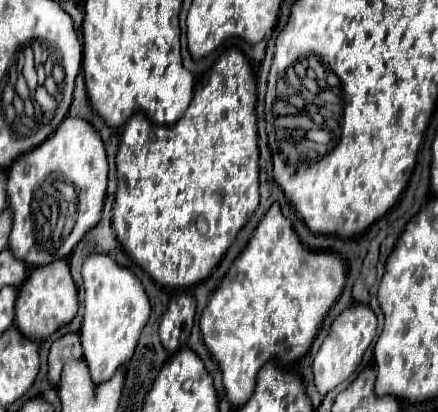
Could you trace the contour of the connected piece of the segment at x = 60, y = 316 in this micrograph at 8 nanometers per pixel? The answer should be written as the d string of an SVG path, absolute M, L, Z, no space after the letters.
M66 260L60 264L48 264L44 268L30 270L28 280L22 284L16 300L16 328L24 332L24 336L42 342L52 336L58 328L66 326L78 310L78 290L70 276L70 268Z

